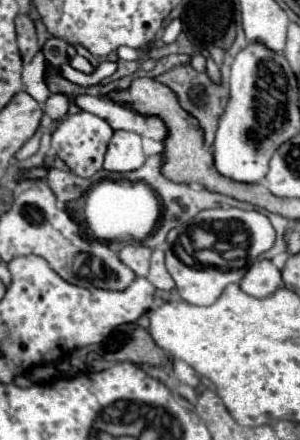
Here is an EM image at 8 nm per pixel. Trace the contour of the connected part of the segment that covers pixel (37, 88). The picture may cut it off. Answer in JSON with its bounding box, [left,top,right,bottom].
[23,52,49,104]

